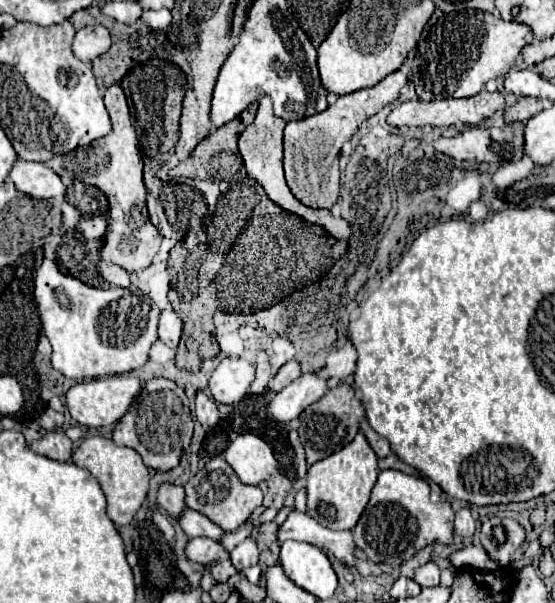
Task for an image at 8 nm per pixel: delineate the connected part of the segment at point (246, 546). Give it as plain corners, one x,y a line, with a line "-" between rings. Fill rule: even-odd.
246,537
244,543
238,543
232,551
230,551
232,563
236,565
236,569
244,569
250,565
258,563
258,547
256,541
252,537

